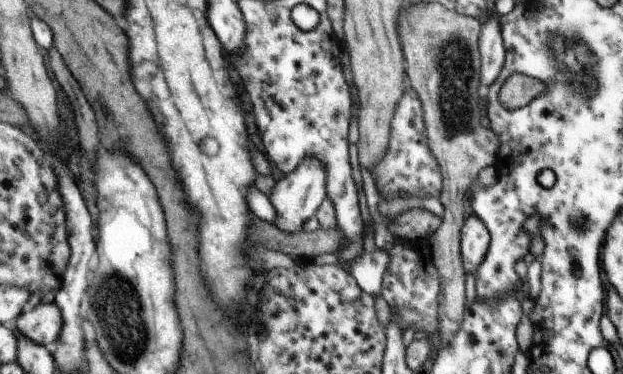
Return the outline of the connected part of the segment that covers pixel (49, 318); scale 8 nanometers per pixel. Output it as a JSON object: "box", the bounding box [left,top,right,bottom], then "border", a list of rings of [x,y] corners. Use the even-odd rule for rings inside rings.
{"box":[16,301,64,346],"border":[[[55,301],[39,303],[29,312],[22,313],[16,321],[18,330],[44,346],[58,341],[64,328],[62,308]]]}

